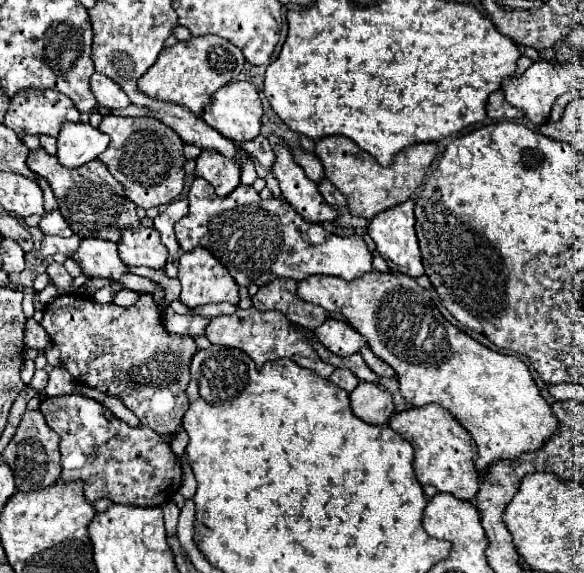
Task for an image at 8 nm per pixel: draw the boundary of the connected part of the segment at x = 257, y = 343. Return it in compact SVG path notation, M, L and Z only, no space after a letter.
M254 306L248 310L238 308L234 314L222 314L222 316L214 316L210 320L210 324L206 326L204 336L212 342L212 344L220 344L220 346L230 346L230 348L238 348L244 350L258 368L264 366L264 362L268 360L276 360L276 358L290 358L294 360L298 366L314 370L318 376L328 378L336 366L326 364L324 360L320 360L320 356L312 350L312 346L308 344L308 340L304 340L304 336L300 336L300 332L292 326L292 322L280 314L280 312L260 312Z

